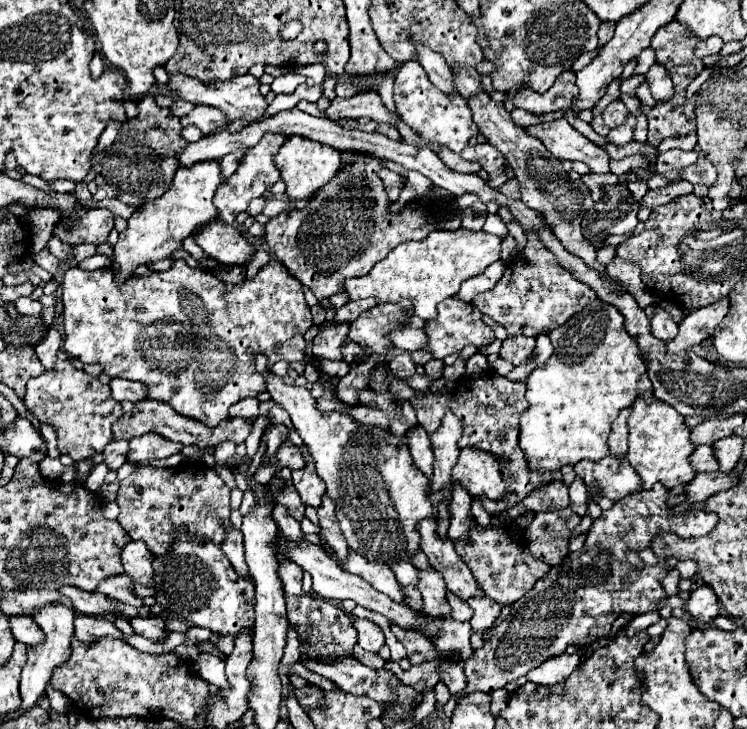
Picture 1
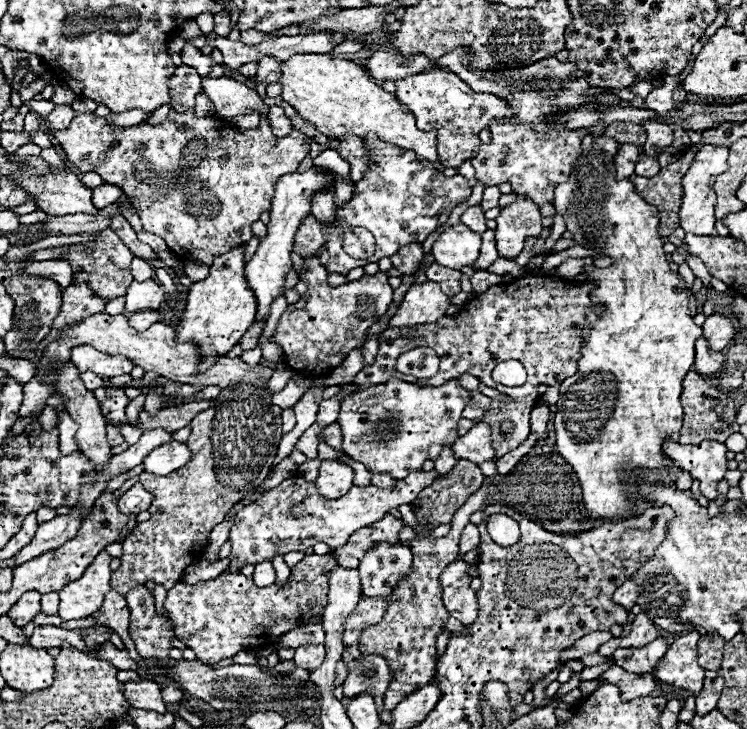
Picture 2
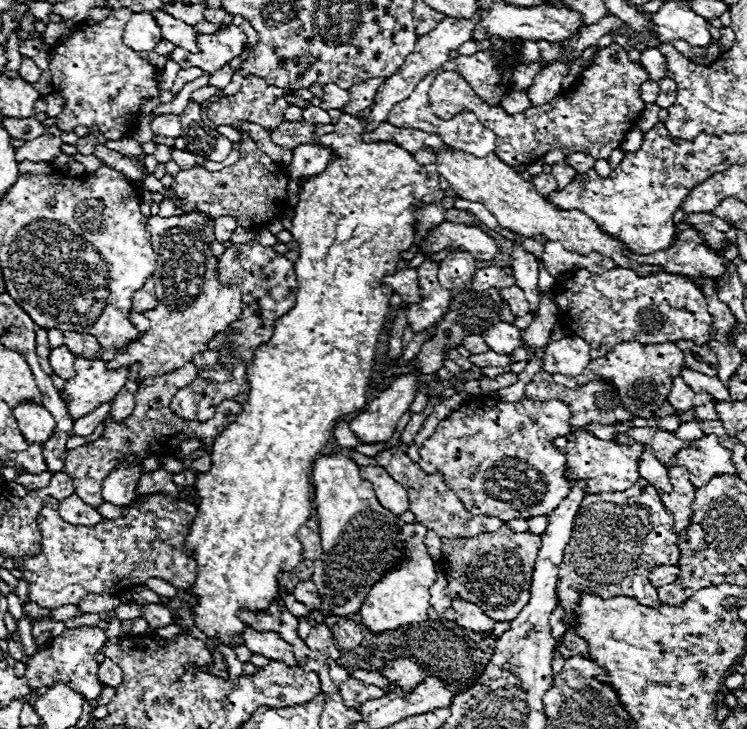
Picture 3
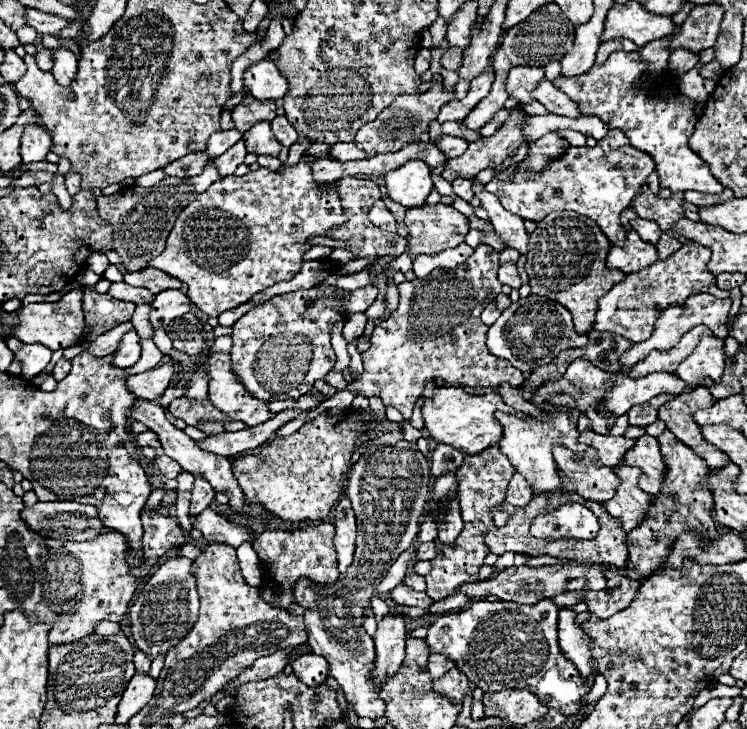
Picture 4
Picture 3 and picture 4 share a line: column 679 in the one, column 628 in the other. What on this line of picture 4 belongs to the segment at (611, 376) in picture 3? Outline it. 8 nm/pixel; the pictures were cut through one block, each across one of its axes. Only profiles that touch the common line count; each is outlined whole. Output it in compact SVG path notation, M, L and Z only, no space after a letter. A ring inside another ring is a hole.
M700 294L700 296L692 296L686 306L672 306L672 308L666 308L658 320L656 320L654 334L650 336L650 340L644 340L640 344L632 344L622 356L620 356L620 370L614 372L612 376L628 376L632 366L636 362L640 362L644 356L648 356L648 352L652 350L670 350L678 344L680 336L684 336L684 332L688 332L688 328L694 328L696 324L704 324L708 328L712 328L712 332L716 334L716 338L726 338L728 336L728 330L726 330L726 322L728 322L728 315L731 309L730 298L714 298L710 294Z

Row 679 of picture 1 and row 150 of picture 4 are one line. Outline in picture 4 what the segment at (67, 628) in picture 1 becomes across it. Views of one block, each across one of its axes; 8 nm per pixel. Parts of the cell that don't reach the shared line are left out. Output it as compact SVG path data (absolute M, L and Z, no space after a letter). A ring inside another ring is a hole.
M42 126L26 128L22 140L22 162L44 162L46 154L52 148L52 138Z

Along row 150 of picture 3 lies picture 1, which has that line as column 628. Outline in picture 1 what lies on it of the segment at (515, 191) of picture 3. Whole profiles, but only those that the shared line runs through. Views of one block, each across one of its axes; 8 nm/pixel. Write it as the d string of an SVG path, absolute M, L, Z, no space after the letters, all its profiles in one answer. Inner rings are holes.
M636 400L632 404L632 414L628 418L628 464L636 470L642 480L640 490L650 490L656 482L662 482L664 488L672 490L678 484L690 484L694 478L694 470L690 466L690 454L694 446L688 436L688 426L684 424L684 416L678 414L672 406L660 400L652 400L646 404L644 400Z

